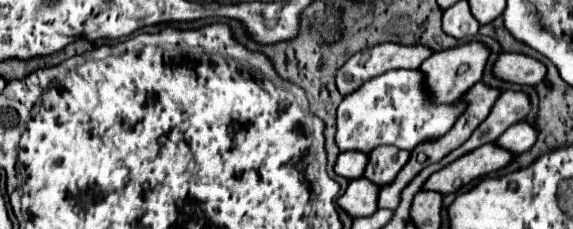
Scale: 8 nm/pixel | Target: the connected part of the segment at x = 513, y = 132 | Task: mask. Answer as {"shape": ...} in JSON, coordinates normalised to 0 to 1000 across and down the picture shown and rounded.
{"shape":[[[908,528],[908,537],[887,555],[883,581],[869,598],[866,624],[869,624],[873,642],[887,651],[890,668],[908,677],[908,668],[921,659],[921,651],[935,624],[935,607],[939,607],[939,563],[935,563],[935,546],[925,546],[925,537],[918,537],[918,528]]]}

